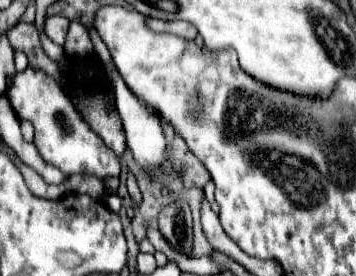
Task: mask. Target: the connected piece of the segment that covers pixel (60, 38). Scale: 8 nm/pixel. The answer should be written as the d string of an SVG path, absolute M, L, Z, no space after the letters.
M51 16L45 22L45 34L47 34L47 38L51 38L59 46L65 44L67 30L69 30L69 20L63 18L63 16Z

